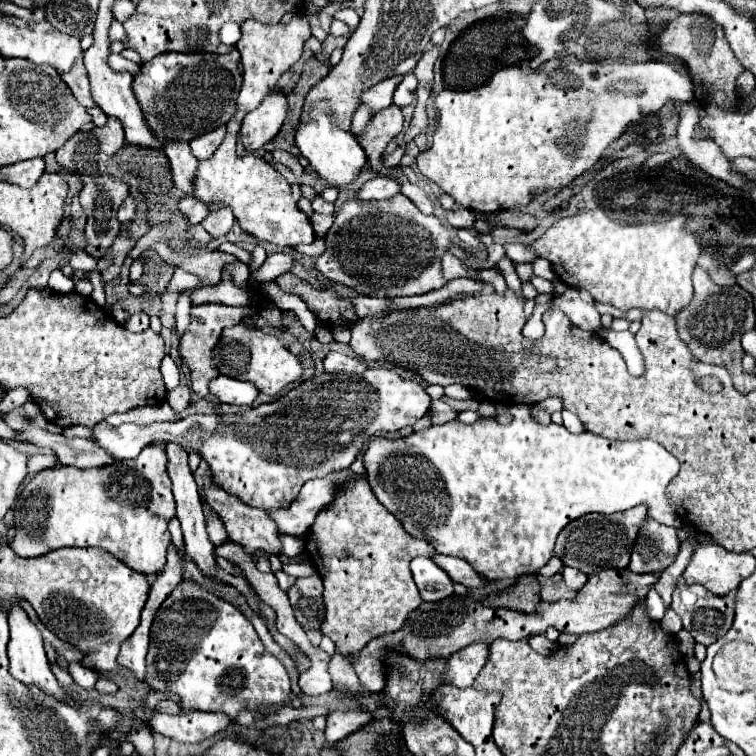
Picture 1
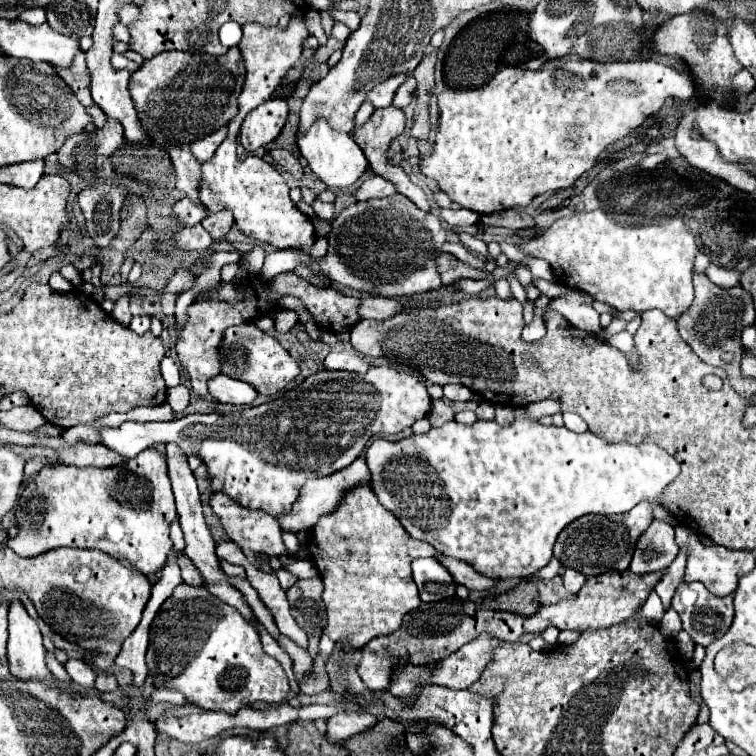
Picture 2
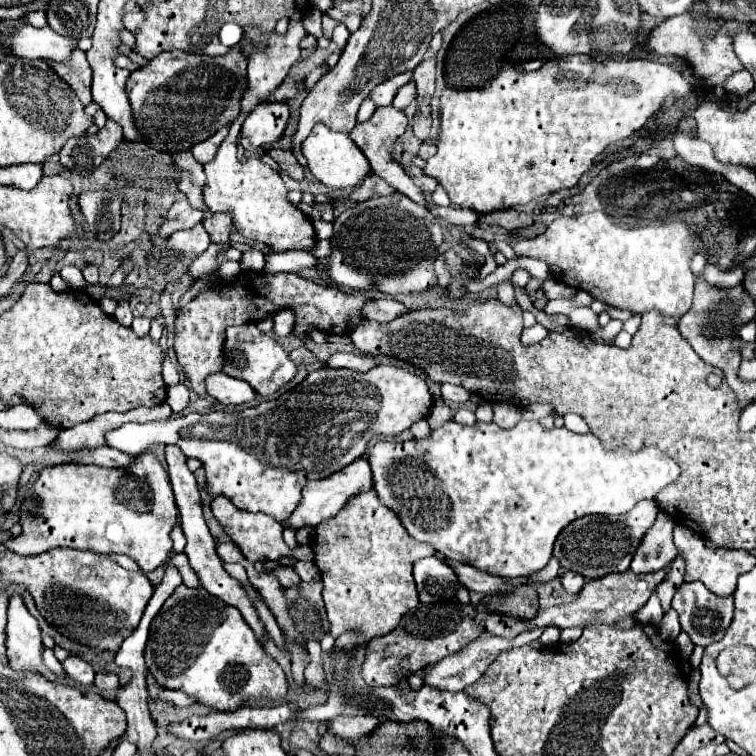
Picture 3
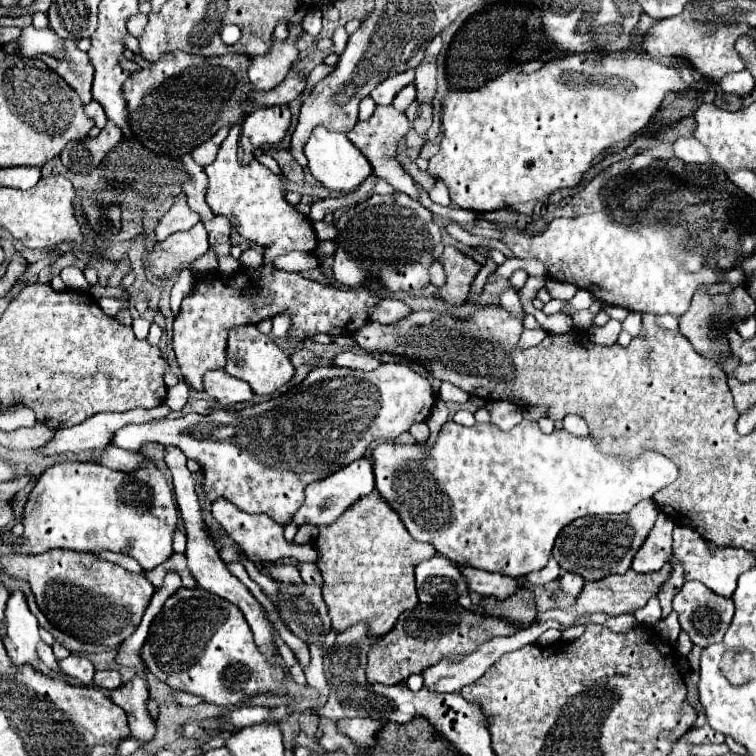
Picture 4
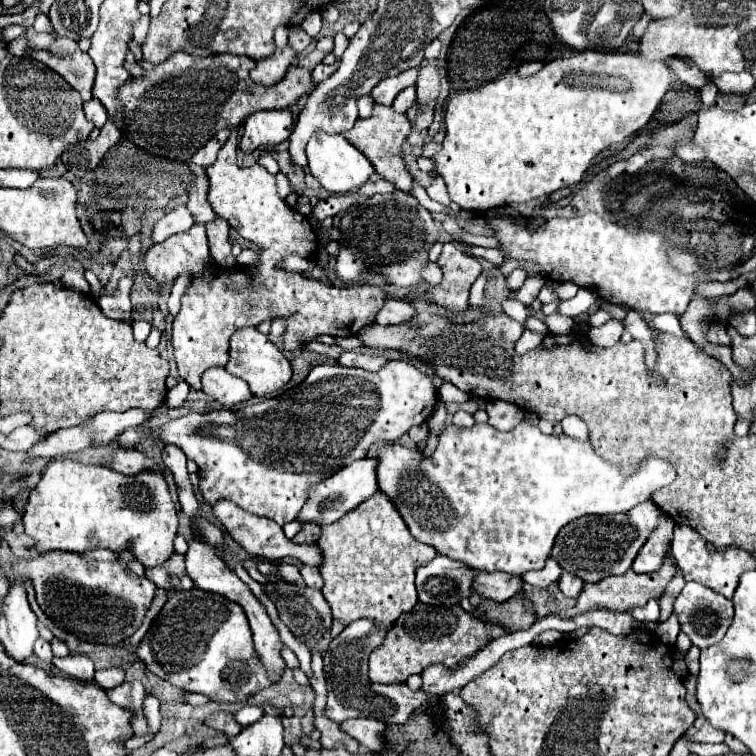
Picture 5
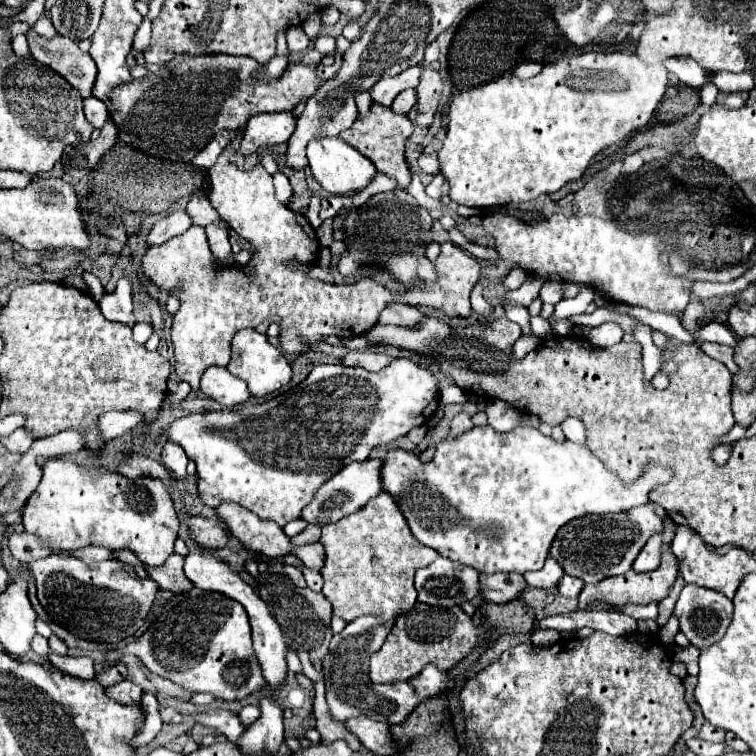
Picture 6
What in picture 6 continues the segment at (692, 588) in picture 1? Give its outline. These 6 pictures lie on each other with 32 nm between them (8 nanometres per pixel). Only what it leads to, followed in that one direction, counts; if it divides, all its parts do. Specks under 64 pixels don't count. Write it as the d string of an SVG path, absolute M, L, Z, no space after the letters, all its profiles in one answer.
M686 584L676 600L674 614L680 620L680 632L686 634L686 638L690 640L692 646L702 650L702 648L716 644L718 640L722 640L722 636L726 634L726 628L732 622L732 610L734 610L732 600L728 600L720 592L714 592L710 588L702 588L698 584Z

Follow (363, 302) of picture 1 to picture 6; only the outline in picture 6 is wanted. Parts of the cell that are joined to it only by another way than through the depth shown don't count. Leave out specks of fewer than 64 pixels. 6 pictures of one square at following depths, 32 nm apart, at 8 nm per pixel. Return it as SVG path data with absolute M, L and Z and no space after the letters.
M390 302L378 318L378 324L396 324L396 326L416 326L422 320L422 314L418 308L402 304L402 302Z

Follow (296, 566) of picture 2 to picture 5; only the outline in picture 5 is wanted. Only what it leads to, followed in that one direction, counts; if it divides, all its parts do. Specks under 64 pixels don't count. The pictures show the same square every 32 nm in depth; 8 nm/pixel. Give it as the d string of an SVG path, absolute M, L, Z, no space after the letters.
M304 564L304 566L300 568L300 572L302 572L302 578L304 578L304 582L306 582L308 586L314 586L314 588L322 588L324 580L322 580L322 576L320 576L320 570L318 570L318 568Z

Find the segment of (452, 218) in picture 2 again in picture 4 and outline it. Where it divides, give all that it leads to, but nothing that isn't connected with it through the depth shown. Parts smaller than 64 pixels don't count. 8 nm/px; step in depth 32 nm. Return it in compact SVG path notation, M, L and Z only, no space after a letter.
M420 190L420 202L422 202L422 206L426 206L430 212L440 214L440 216L446 216L450 222L456 222L456 224L464 225L473 223L477 219L477 213L475 211L434 204L434 202L428 198L428 192L426 192L426 190Z

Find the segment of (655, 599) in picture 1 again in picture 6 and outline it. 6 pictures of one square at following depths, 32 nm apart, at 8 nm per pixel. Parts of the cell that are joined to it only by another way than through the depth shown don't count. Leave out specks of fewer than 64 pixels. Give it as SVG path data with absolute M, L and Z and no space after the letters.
M650 602L646 606L628 606L624 610L620 610L628 616L632 616L634 620L656 620L658 618L658 604L656 602Z

